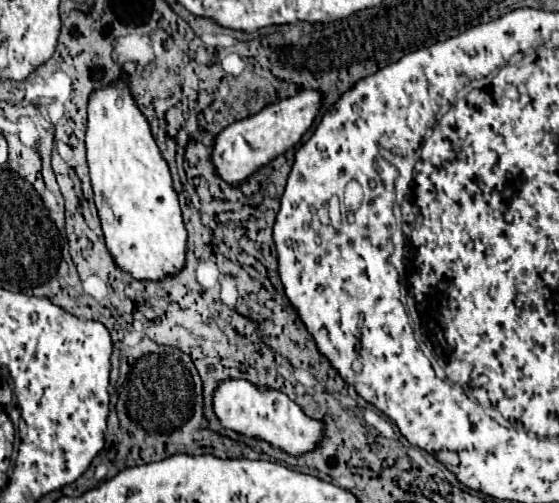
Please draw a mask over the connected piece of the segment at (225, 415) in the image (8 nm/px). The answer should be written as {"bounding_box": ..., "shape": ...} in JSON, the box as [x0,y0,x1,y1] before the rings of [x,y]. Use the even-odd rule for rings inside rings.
{"bounding_box":[214,379,322,455],"shape":[[[228,379],[218,385],[214,393],[214,411],[220,423],[232,431],[258,437],[274,447],[284,449],[292,455],[302,455],[312,451],[322,439],[322,423],[306,417],[306,413],[290,401],[284,393],[274,389],[258,389],[244,379]]]}

